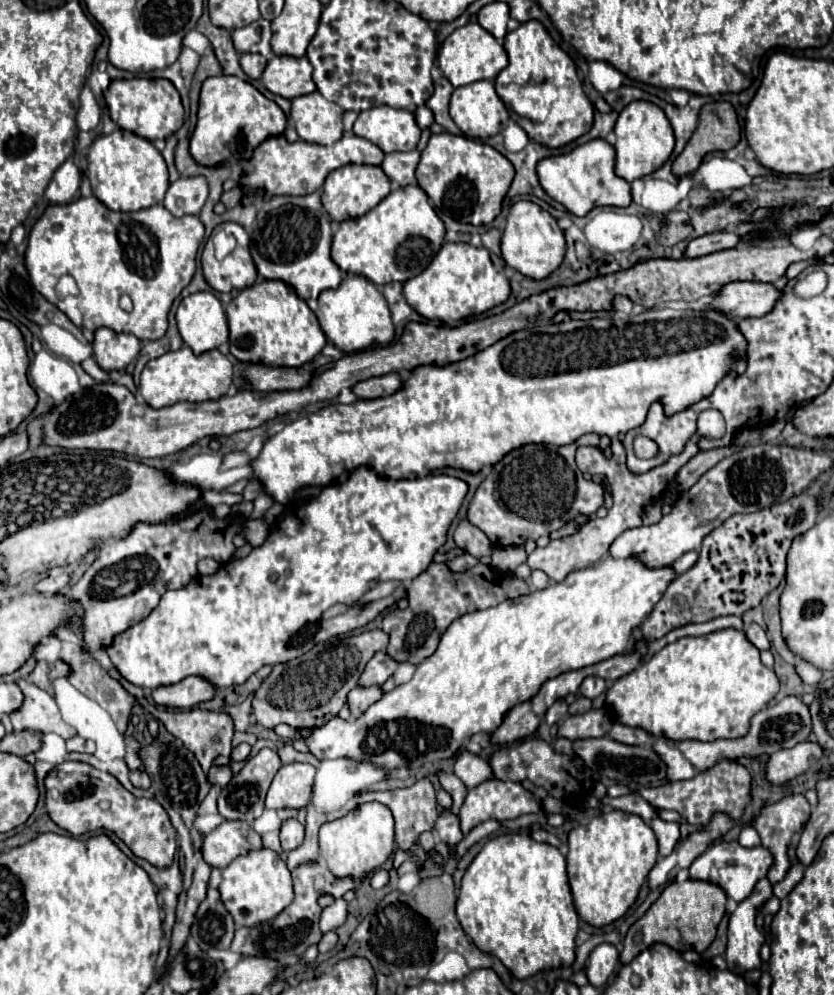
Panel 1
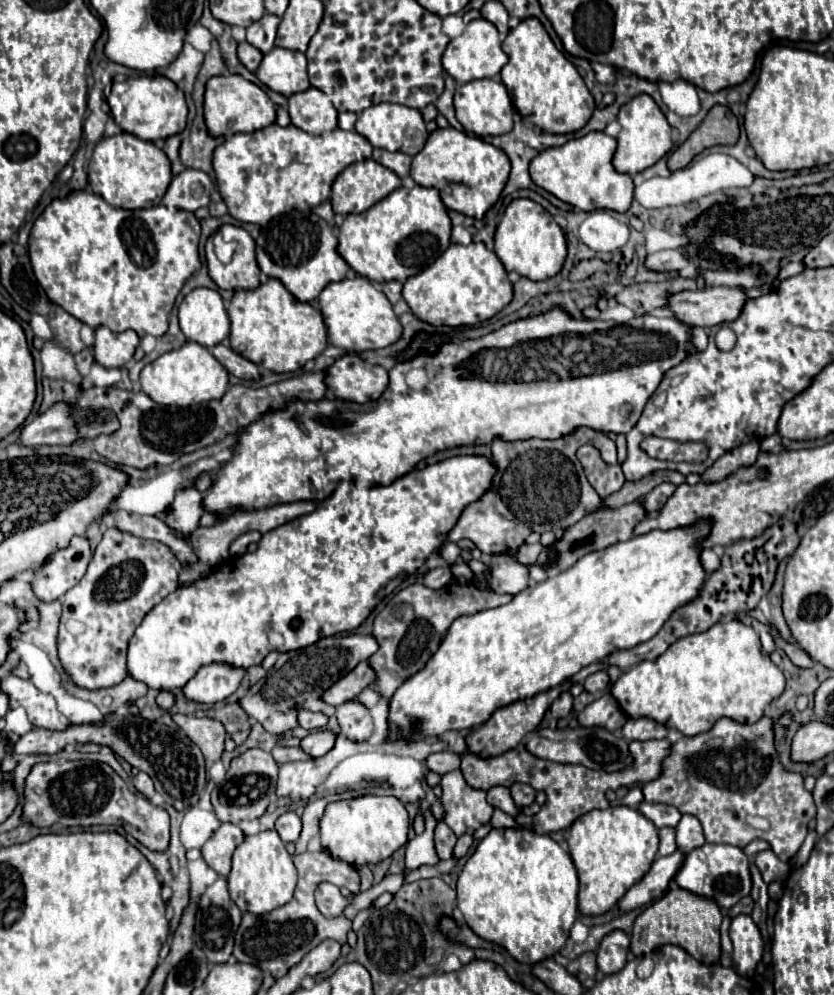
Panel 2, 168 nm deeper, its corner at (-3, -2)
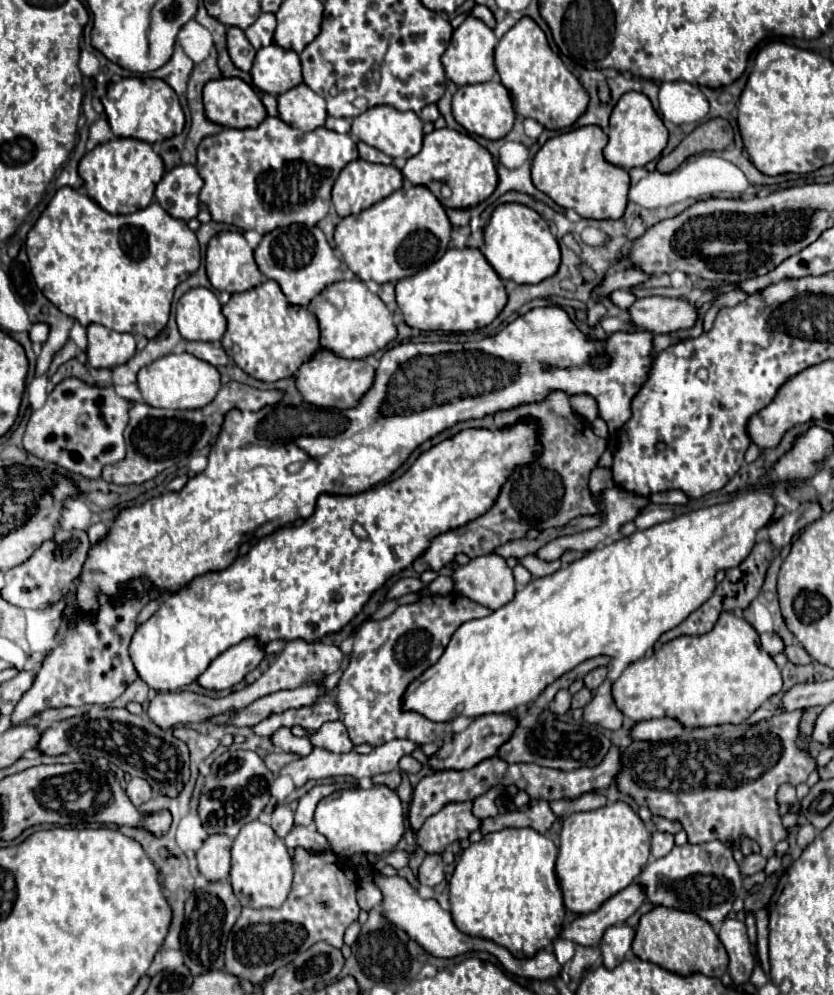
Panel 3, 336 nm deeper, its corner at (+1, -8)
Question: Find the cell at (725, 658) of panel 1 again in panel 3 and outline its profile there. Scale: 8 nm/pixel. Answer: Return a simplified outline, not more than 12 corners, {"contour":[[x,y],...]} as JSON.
{"contour":[[722,612],[612,684],[632,722],[742,724],[782,690],[756,630]]}

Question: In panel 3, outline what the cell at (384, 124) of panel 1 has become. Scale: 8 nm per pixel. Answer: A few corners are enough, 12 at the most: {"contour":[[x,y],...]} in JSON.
{"contour":[[374,106],[350,134],[386,156],[418,154],[424,122],[414,112]]}

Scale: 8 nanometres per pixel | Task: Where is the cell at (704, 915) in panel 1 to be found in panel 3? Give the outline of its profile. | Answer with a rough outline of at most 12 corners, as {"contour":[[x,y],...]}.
{"contour":[[654,906],[632,952],[676,974],[720,978],[728,954],[704,918]]}

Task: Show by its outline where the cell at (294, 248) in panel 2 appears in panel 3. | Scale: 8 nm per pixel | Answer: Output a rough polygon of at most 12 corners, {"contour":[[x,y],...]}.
{"contour":[[290,224],[262,236],[260,272],[288,302],[308,306],[342,280],[318,226]]}

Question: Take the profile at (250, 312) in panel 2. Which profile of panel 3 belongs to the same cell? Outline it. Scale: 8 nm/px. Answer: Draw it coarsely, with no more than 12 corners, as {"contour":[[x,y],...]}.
{"contour":[[274,280],[232,294],[222,348],[246,374],[294,376],[316,316]]}

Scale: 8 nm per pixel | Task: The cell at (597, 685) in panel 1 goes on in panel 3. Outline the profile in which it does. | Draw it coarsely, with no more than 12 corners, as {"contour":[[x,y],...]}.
{"contour":[[606,668],[584,676],[584,686],[596,690],[606,680]]}

